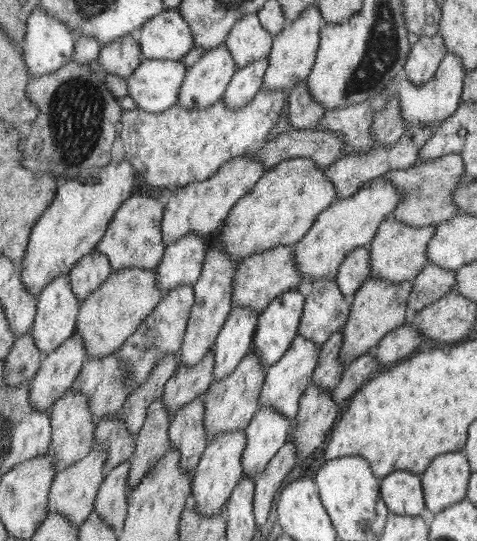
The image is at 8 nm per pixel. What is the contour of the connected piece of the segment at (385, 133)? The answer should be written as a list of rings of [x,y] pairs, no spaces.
[[[397,96],[384,105],[384,108],[375,111],[374,124],[369,133],[374,137],[374,146],[389,146],[394,144],[406,131],[400,101]]]

